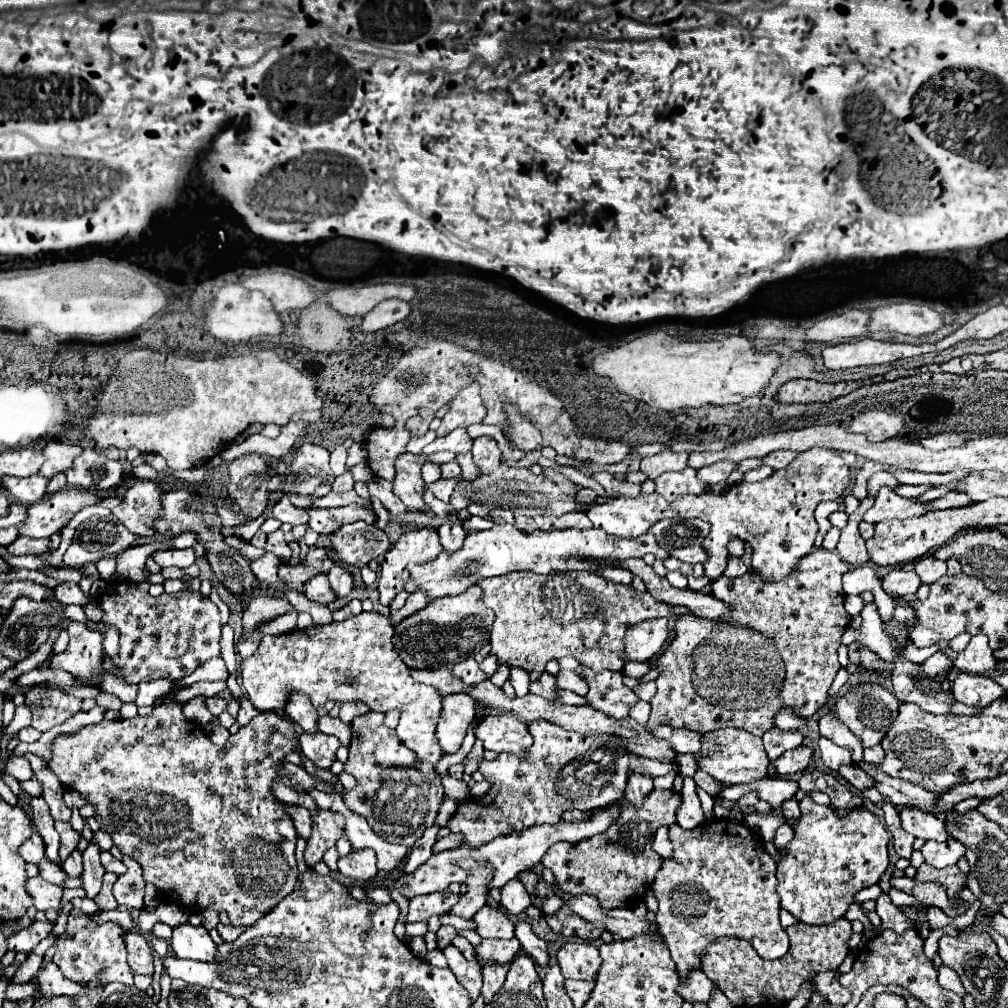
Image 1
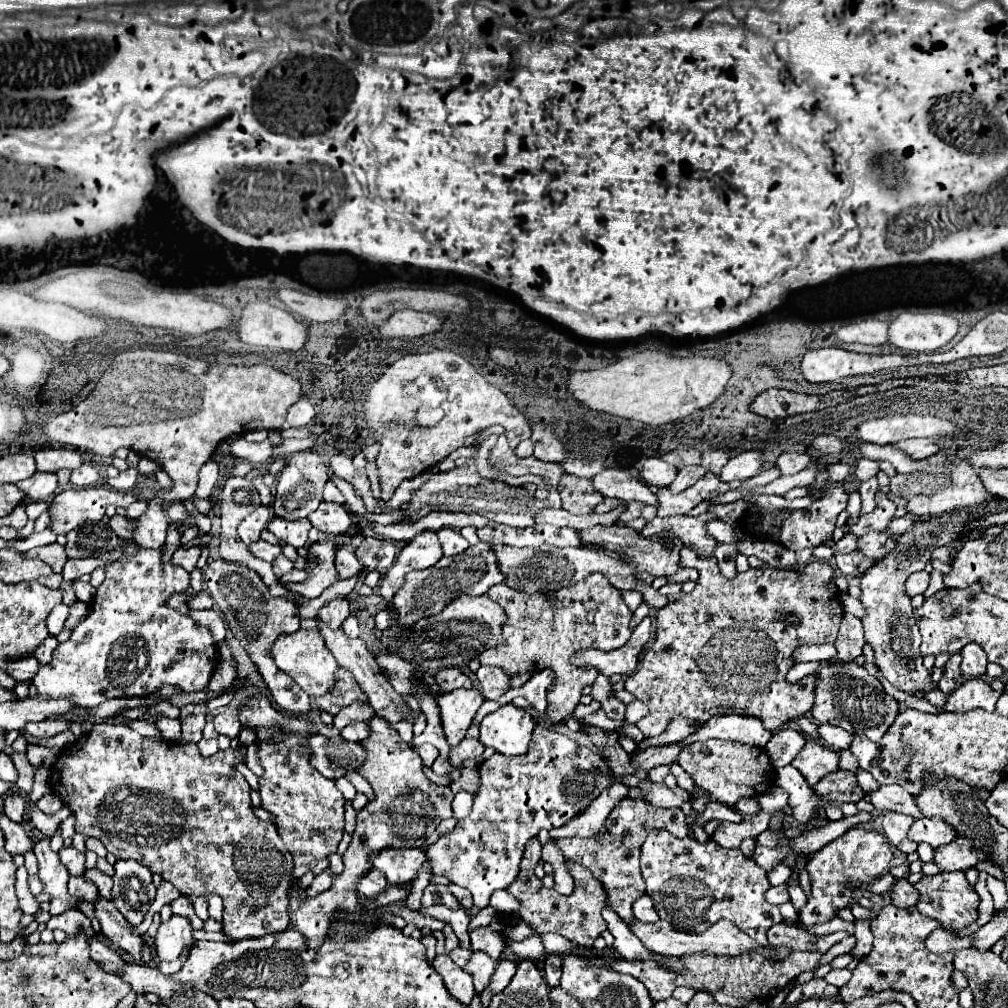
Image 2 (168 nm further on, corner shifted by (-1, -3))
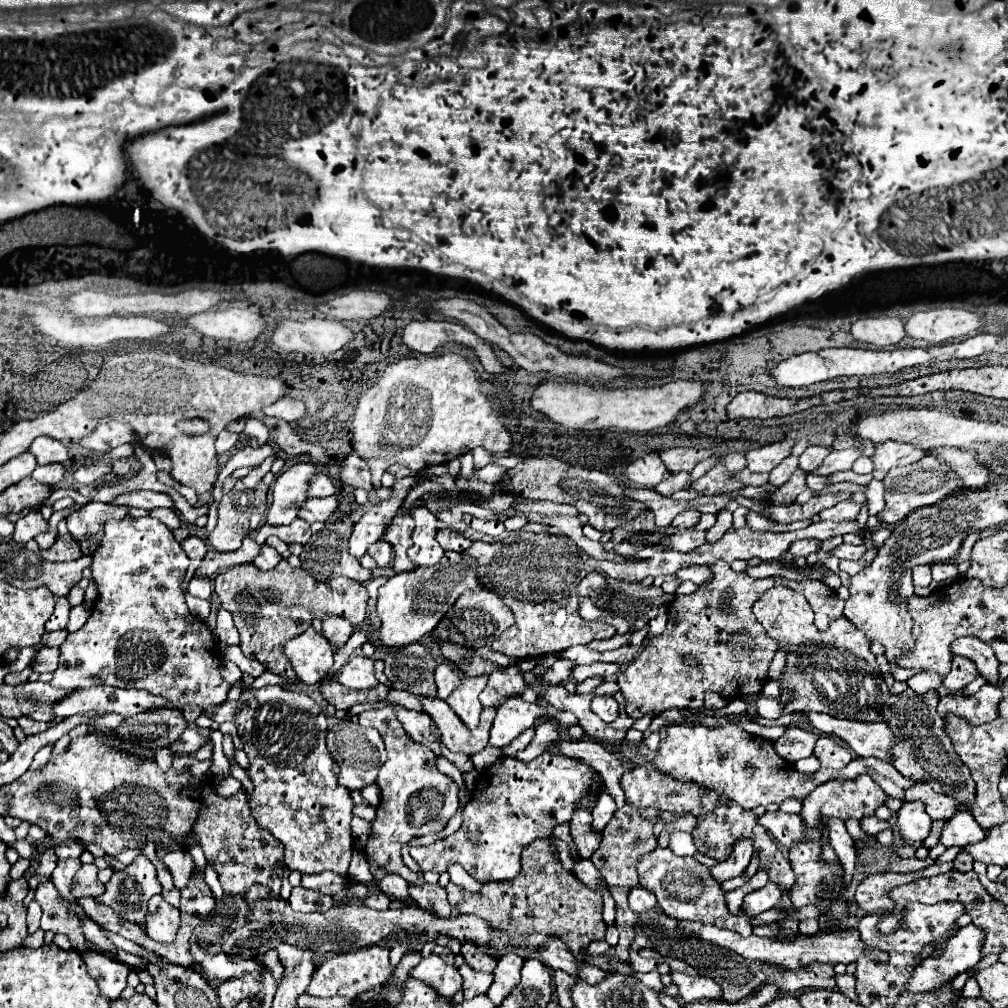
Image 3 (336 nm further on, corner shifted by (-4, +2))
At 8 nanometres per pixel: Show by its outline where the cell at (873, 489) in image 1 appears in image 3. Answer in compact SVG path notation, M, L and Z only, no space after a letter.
M886 441L876 447L874 459L874 477L884 479L890 467L894 465L908 465L916 463L926 455L926 449L912 445L912 443L898 443L898 441Z

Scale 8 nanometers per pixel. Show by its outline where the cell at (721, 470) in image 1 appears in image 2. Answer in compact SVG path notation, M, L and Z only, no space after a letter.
M749 450L749 452L743 452L735 458L731 458L727 462L727 466L723 468L721 472L721 480L723 482L733 482L733 480L747 480L747 478L753 478L761 472L765 464L765 458L763 458L763 450Z

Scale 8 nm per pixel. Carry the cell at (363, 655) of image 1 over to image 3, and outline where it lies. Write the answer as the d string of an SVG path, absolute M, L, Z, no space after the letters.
M308 627L300 637L290 639L284 645L284 653L290 659L298 679L308 685L320 683L334 663L328 639L322 637L314 627Z

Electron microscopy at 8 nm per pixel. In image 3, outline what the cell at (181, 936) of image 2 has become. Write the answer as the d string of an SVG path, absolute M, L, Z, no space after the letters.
M162 901L156 915L146 915L146 935L158 943L172 943L180 927L180 909Z

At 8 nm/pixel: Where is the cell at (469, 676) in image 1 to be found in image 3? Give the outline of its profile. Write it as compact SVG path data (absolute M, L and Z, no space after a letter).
M438 665L436 667L438 699L446 699L458 685L460 685L460 673L456 669L452 669L450 665Z

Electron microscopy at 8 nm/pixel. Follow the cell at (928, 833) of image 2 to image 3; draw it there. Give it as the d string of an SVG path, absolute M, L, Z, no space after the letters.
M954 813L950 819L946 819L942 831L940 831L940 843L946 847L954 845L968 845L984 839L984 829L974 821L968 813Z

